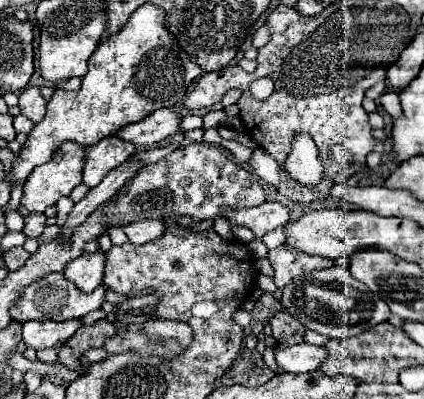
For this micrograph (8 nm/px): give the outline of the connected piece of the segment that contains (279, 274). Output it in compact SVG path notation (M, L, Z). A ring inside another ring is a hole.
M281 245L277 249L271 249L267 259L271 261L273 269L275 269L275 285L279 289L283 289L293 277L301 275L301 273L309 273L315 269L325 269L331 267L333 261L325 259L325 257L315 257L315 255L307 255L303 251L297 249L289 249L287 245Z

